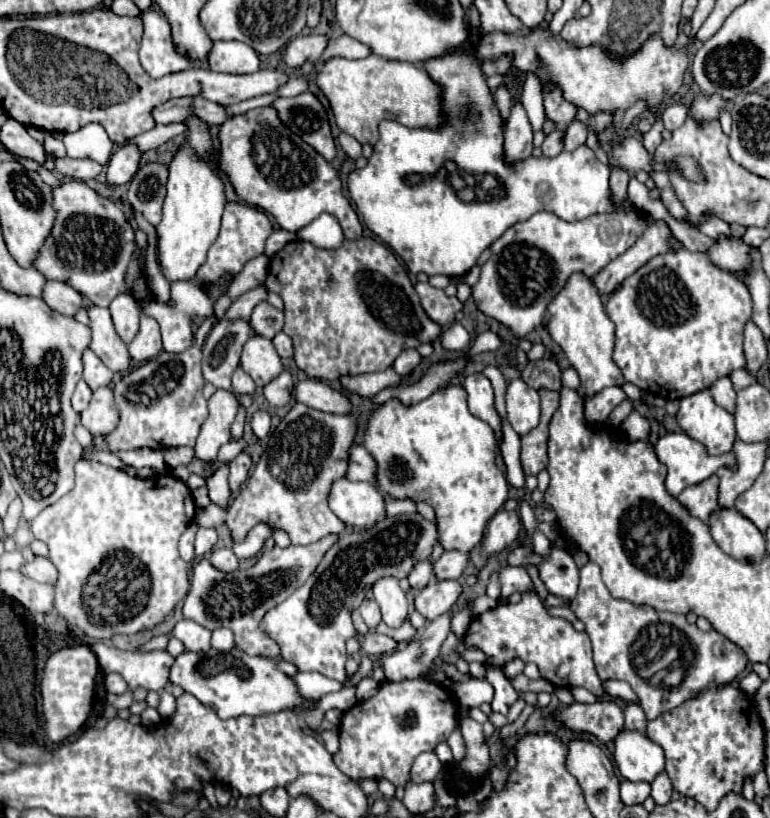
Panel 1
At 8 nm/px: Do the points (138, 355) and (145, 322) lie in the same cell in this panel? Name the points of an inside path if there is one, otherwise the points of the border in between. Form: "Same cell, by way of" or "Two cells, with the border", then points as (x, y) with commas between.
Same cell, by way of (142, 339)

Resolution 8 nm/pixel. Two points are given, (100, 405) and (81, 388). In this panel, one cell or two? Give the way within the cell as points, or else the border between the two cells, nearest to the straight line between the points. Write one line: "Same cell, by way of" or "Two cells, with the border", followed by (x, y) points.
Two cells, with the border (80, 415), (89, 407), (90, 401), (92, 400), (93, 392)

